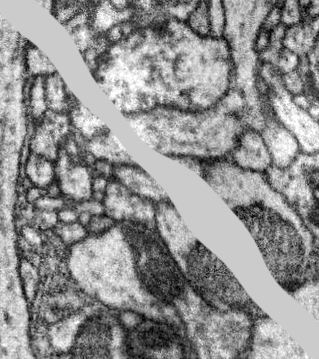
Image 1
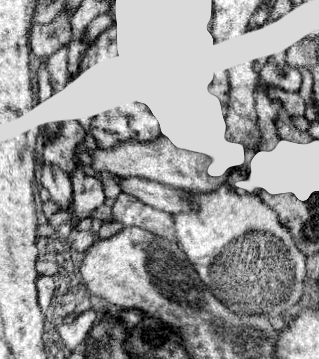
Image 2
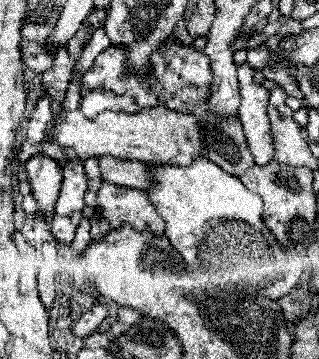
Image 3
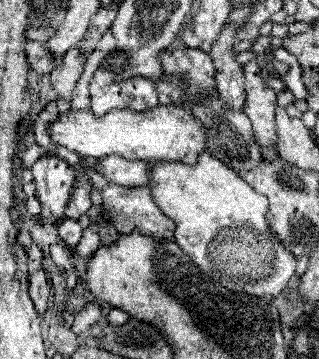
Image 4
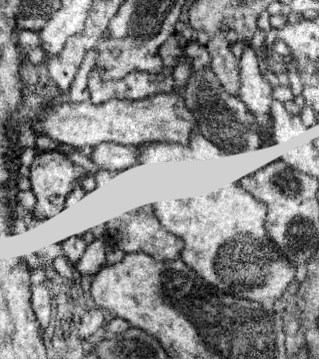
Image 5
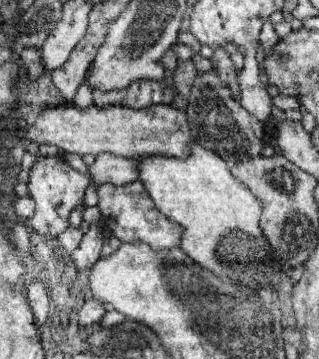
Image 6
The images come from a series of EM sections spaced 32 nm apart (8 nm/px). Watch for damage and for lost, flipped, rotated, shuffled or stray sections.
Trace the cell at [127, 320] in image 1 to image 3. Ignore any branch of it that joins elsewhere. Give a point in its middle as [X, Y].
[129, 318]

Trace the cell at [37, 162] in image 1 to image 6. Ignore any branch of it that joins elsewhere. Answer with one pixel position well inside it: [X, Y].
[57, 189]

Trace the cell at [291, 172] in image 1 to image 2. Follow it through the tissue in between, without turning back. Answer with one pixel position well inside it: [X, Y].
[303, 205]

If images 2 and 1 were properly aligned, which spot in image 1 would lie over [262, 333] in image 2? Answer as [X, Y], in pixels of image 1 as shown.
[245, 324]

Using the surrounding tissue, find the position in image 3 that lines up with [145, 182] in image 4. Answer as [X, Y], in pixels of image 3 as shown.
[137, 182]

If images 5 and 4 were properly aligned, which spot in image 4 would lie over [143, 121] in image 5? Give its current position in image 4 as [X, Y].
[147, 135]

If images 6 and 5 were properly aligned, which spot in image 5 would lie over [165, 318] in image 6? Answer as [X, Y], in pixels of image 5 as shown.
[168, 329]

